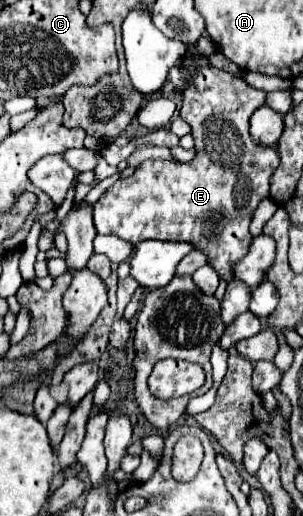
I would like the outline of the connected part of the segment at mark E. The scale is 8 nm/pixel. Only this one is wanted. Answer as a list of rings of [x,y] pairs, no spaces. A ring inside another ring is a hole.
[[[202,66],[196,74],[196,78],[192,80],[192,84],[188,84],[188,88],[184,90],[184,104],[180,108],[180,116],[192,126],[192,136],[194,136],[194,142],[196,142],[196,156],[194,160],[186,162],[186,164],[180,164],[180,162],[168,162],[168,160],[146,160],[142,162],[136,172],[130,176],[130,178],[120,178],[112,188],[108,188],[108,192],[94,204],[94,226],[96,226],[96,232],[98,234],[116,234],[118,238],[130,242],[130,244],[138,244],[142,240],[148,240],[148,238],[154,238],[154,240],[170,240],[170,242],[188,242],[192,244],[196,250],[200,250],[206,258],[208,258],[208,264],[214,266],[214,270],[218,272],[220,280],[224,282],[230,282],[232,280],[232,274],[230,274],[230,266],[242,258],[242,254],[246,254],[248,246],[250,246],[250,240],[252,240],[252,234],[248,232],[248,226],[250,226],[250,220],[254,216],[254,210],[256,206],[260,204],[262,198],[268,196],[268,190],[270,190],[270,176],[274,174],[274,170],[278,168],[278,152],[274,148],[268,148],[268,146],[262,146],[262,144],[256,144],[252,138],[250,138],[250,132],[248,132],[248,118],[252,116],[252,112],[262,106],[266,102],[266,92],[262,90],[256,90],[252,86],[248,86],[242,78],[230,74],[230,72],[224,72],[224,70],[218,70],[214,66]]]

